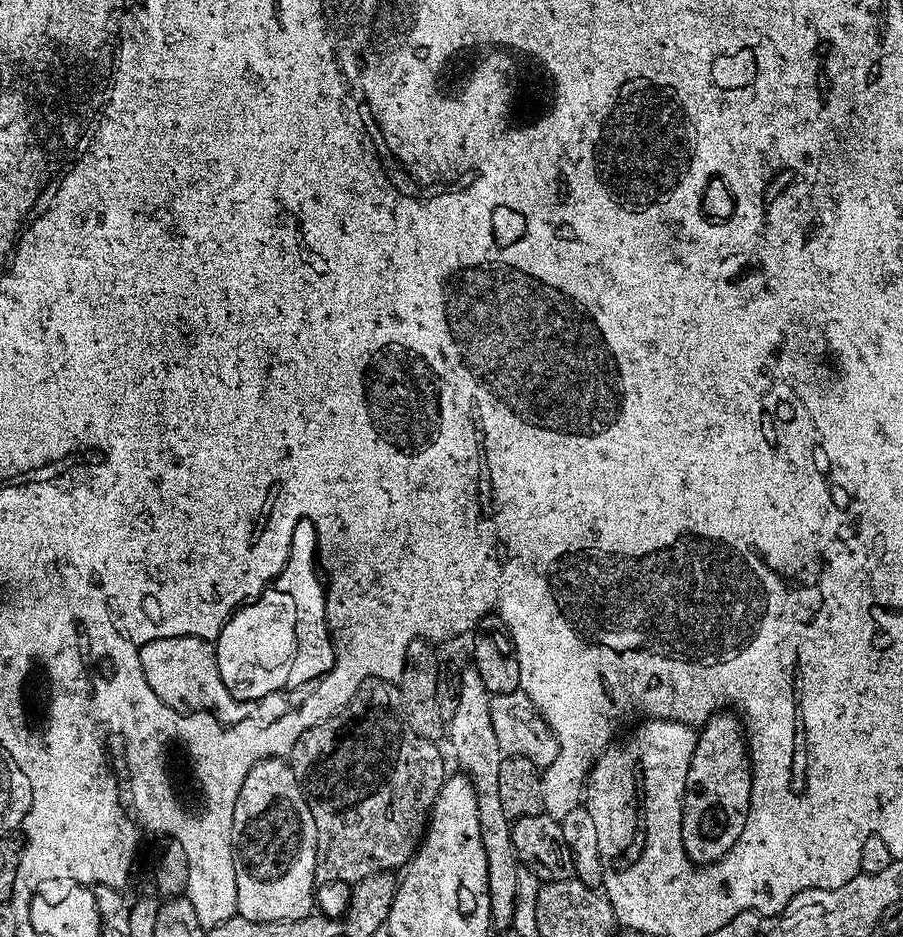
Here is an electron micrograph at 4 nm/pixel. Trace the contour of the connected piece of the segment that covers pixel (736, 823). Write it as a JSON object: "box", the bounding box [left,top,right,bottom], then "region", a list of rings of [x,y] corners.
{"box":[682,710,752,864],"region":[[[732,710],[717,711],[699,729],[694,758],[690,758],[690,770],[686,774],[682,842],[693,863],[712,864],[728,855],[730,846],[742,834],[742,826],[746,826],[751,789],[752,762],[741,717]]]}

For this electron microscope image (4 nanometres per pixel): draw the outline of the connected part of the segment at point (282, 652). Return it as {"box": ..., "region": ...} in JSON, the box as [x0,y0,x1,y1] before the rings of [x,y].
{"box":[208,594,296,710],"region":[[[286,594],[270,596],[266,602],[258,600],[256,606],[248,608],[244,600],[233,605],[226,614],[226,622],[221,629],[208,633],[208,640],[212,642],[214,654],[218,656],[216,674],[220,684],[226,686],[232,700],[238,706],[254,704],[256,710],[274,710],[284,706],[282,698],[264,698],[275,694],[292,692],[288,684],[288,676],[294,664],[296,654],[296,636],[292,630],[294,620],[294,602]]]}

